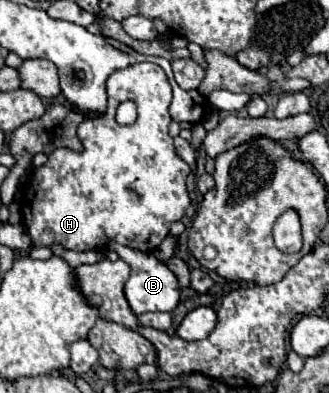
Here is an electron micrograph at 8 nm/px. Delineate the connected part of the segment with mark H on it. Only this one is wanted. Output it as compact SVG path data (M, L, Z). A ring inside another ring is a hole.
M134 63L126 69L114 71L106 83L106 89L108 111L104 115L84 119L78 127L82 151L72 151L66 147L54 149L48 155L48 161L34 169L34 177L22 207L24 225L34 247L52 247L58 243L70 251L92 251L106 247L108 241L116 241L118 245L134 247L136 251L154 253L162 239L170 233L170 225L180 219L190 205L186 189L190 167L176 153L172 137L168 135L168 125L172 121L168 113L172 89L166 73L154 63ZM122 101L136 103L138 119L134 125L116 123L116 107Z

